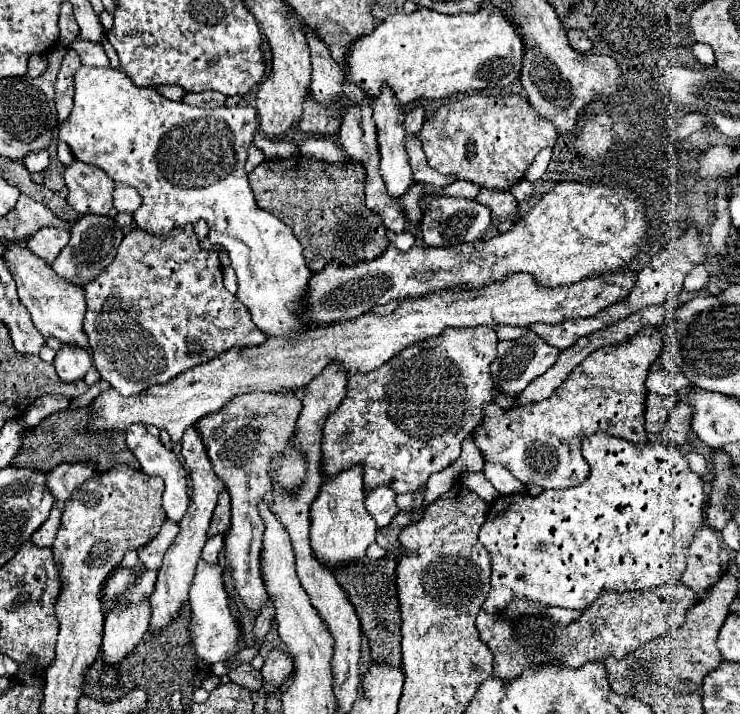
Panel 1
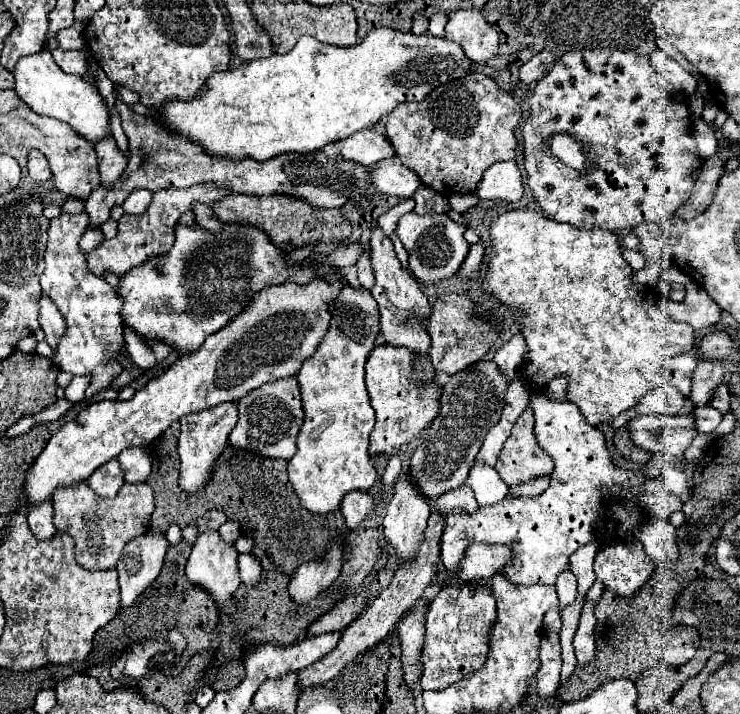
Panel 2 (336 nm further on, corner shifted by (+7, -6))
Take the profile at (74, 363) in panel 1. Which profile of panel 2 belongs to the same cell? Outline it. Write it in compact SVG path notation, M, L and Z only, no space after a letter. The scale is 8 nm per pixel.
M42 293L40 295L40 311L38 311L38 321L40 321L40 329L46 333L46 341L56 347L60 337L64 335L66 331L66 323L64 323L64 317L60 315L58 307L46 299L46 295Z

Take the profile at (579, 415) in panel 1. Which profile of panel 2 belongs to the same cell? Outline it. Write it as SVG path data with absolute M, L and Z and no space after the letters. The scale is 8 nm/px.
M526 409L518 417L512 435L508 437L498 455L496 471L500 473L502 481L512 487L526 483L532 477L550 475L552 469L554 469L552 457L538 445L534 437L532 409Z

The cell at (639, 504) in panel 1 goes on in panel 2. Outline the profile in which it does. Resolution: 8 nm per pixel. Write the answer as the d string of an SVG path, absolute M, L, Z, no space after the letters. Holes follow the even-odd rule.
M532 395L530 407L534 411L534 433L538 445L544 451L550 451L550 457L556 463L554 473L550 475L550 487L538 497L506 497L496 505L480 507L476 515L448 515L446 529L442 535L442 563L446 571L456 577L458 563L464 557L464 549L470 543L504 543L512 549L514 559L502 571L512 583L522 585L554 585L558 573L568 571L568 557L584 543L590 541L590 525L594 515L600 513L604 521L604 543L624 541L628 533L640 525L646 517L638 509L638 503L614 503L600 493L602 485L620 485L620 487L638 487L646 479L628 469L618 469L604 443L600 429L588 425L580 409L570 401L552 401L546 395ZM590 435L590 439L586 437ZM634 507L636 511L628 511Z

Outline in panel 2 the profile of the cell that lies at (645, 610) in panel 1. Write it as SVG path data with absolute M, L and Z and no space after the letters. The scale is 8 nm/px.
M638 539L604 545L594 559L596 579L622 597L634 595L654 573L654 563L644 555Z

